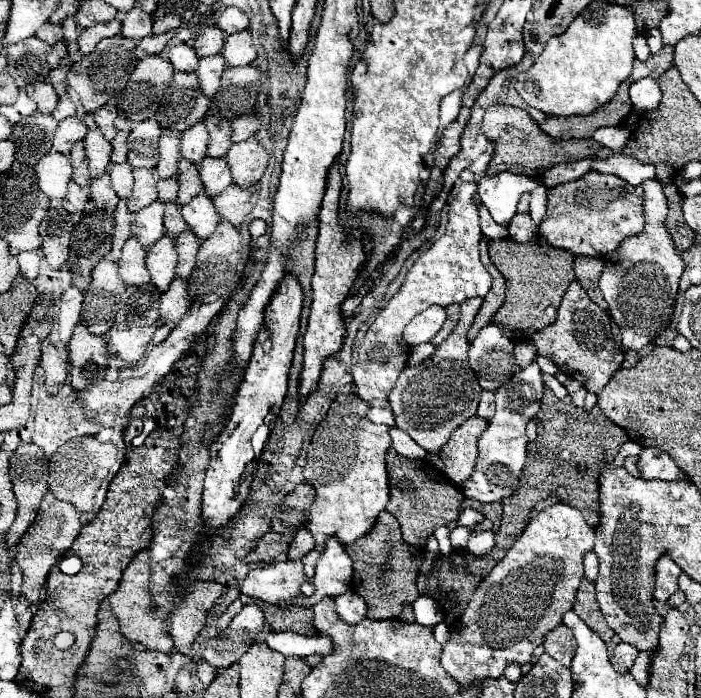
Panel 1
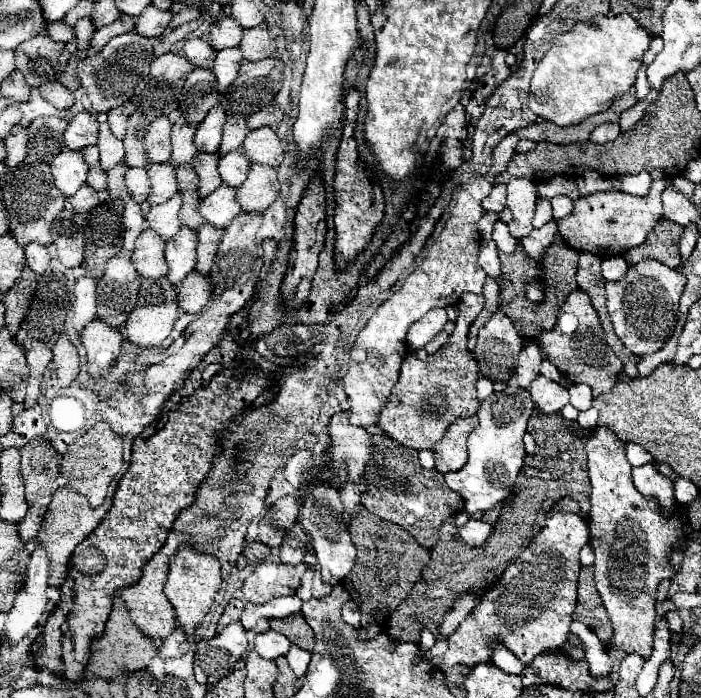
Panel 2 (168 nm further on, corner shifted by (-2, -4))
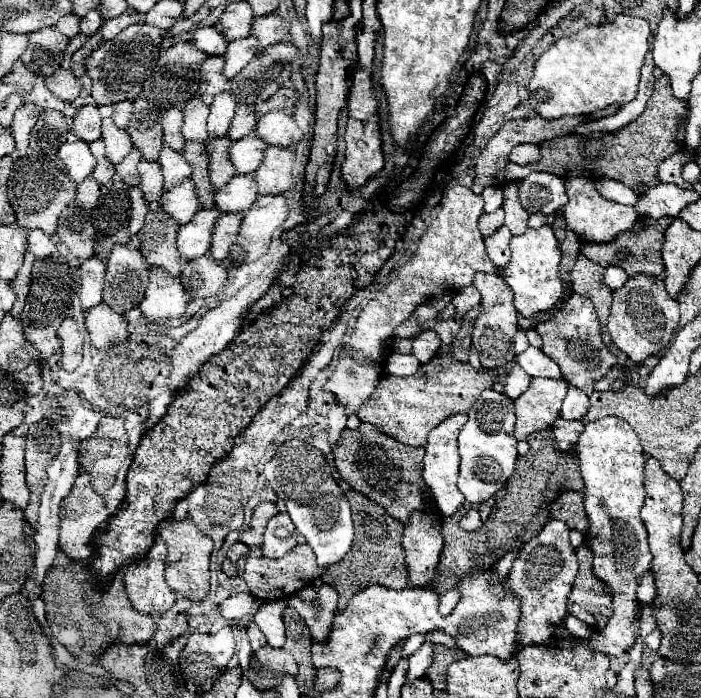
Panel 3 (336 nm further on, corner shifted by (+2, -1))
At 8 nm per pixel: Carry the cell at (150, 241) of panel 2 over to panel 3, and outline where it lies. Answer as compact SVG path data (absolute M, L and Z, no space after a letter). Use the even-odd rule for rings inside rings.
M149 211L141 231L137 233L141 241L139 251L143 253L145 261L149 265L165 269L169 275L175 277L179 275L183 263L175 247L177 231L179 225L169 215L163 215L163 211Z

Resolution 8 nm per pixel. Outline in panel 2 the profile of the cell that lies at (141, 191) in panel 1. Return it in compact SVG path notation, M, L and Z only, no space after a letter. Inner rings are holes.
M165 162L165 164L149 164L147 174L149 174L151 184L153 184L153 192L149 196L151 206L155 202L165 202L165 200L173 198L179 192L177 184L175 184L175 168L169 162Z

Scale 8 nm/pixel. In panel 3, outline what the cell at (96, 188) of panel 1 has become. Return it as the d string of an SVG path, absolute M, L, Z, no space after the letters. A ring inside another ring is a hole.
M131 151L119 165L115 165L115 173L123 179L123 183L127 183L129 187L139 183L139 175L137 175L137 163L141 161L139 151Z

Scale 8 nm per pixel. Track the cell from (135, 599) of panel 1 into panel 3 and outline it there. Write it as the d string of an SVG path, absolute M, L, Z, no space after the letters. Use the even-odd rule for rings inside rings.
M159 535L155 537L149 553L135 565L125 569L125 589L133 609L145 615L163 615L175 603L175 593L167 587L163 579L167 547Z

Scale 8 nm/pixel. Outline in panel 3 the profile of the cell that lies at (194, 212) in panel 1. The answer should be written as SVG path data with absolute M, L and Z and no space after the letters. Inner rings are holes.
M235 175L223 189L215 191L215 207L221 213L241 213L257 199L255 175Z

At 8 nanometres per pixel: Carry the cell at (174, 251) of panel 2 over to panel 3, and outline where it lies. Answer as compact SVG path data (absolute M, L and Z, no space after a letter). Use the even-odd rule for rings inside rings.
M215 207L211 211L197 211L189 223L179 227L177 251L183 261L191 261L207 253L211 243L211 227L215 225L217 217L219 211Z

